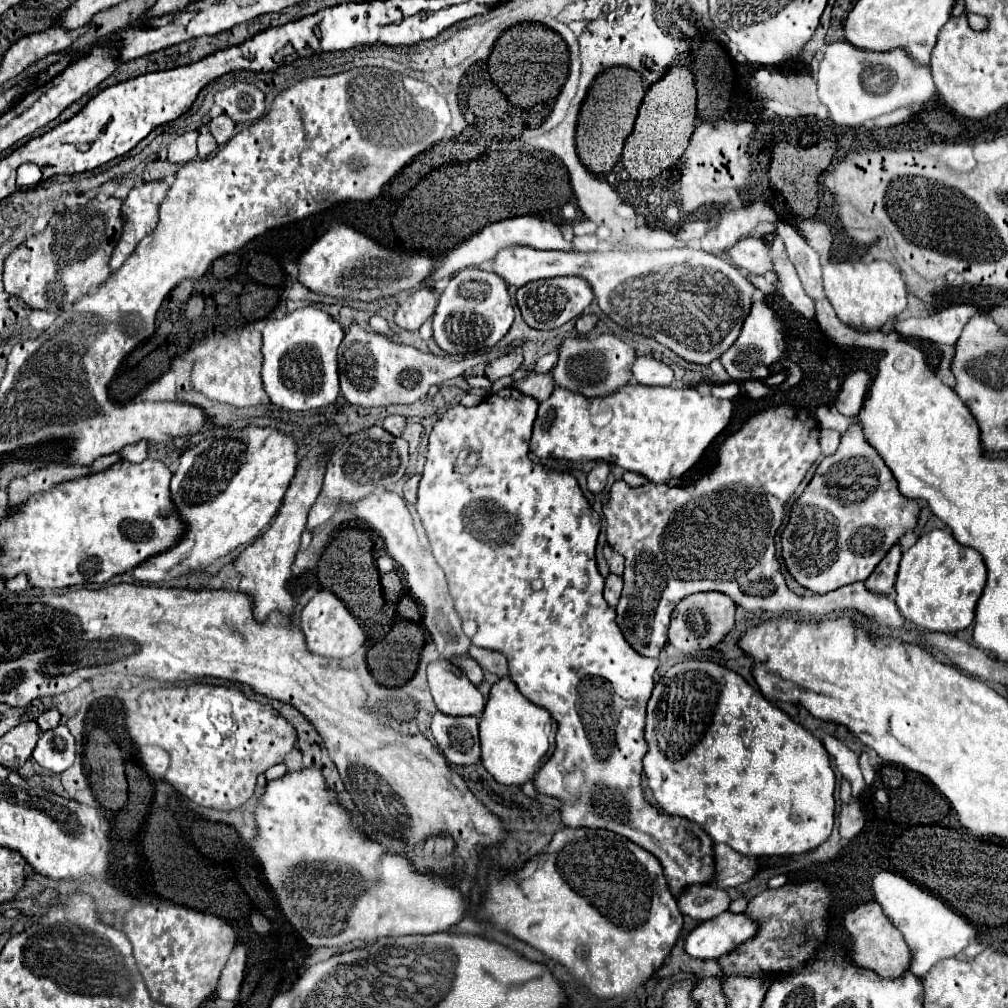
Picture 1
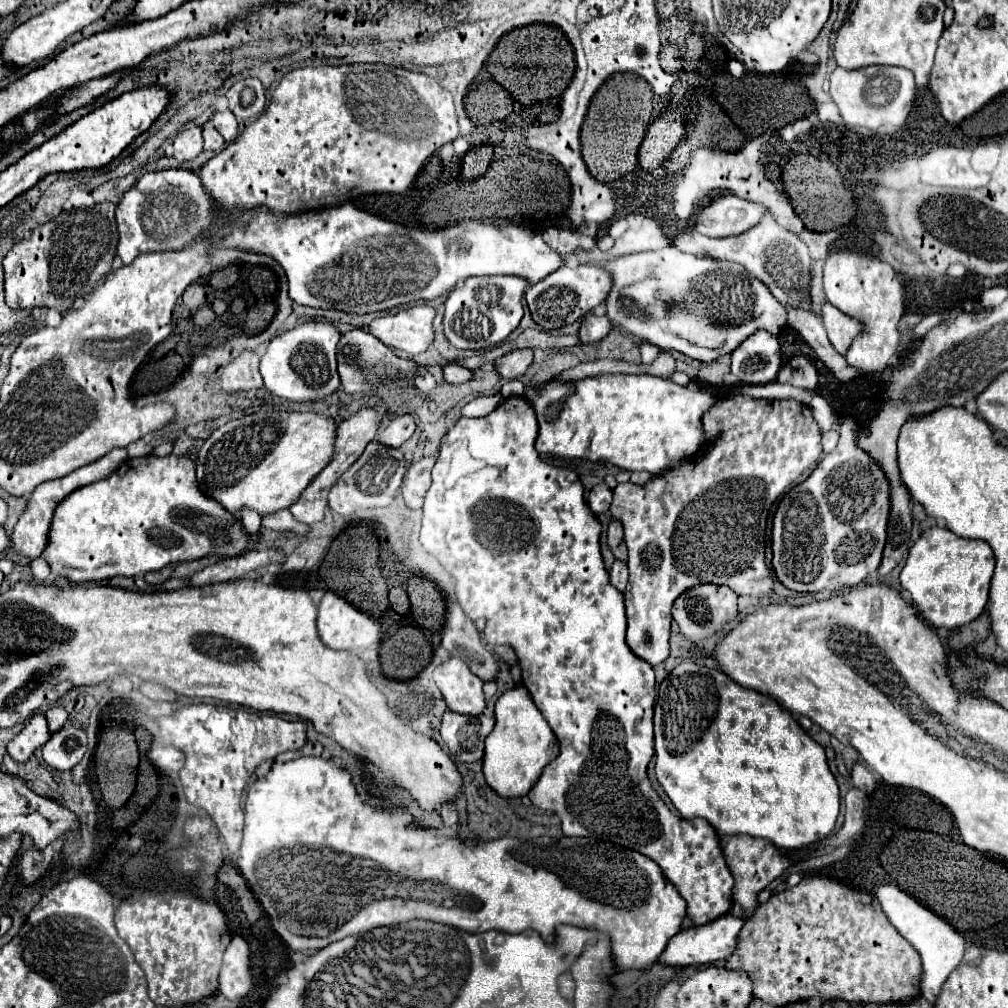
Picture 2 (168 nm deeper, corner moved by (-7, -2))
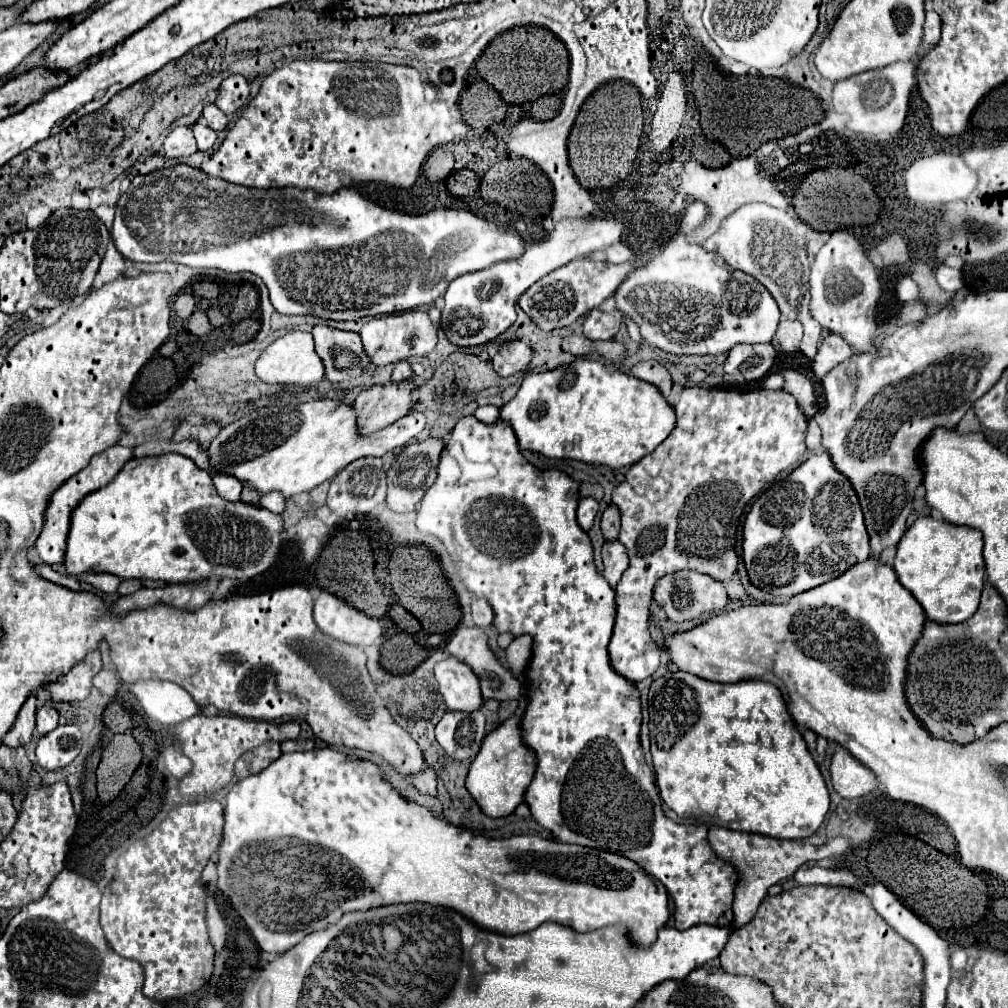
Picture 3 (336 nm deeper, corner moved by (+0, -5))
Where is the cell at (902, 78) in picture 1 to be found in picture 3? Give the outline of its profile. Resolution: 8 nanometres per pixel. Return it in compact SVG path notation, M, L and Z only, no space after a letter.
M894 62L890 66L868 70L834 84L834 108L836 112L846 114L850 118L848 128L854 132L894 134L904 126L910 102L910 96L904 94L912 92L914 86L916 86L916 66L912 62Z

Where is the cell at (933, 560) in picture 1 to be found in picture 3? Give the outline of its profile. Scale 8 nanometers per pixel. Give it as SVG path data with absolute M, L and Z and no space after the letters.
M930 516L918 518L898 542L894 570L900 584L920 602L928 620L940 624L964 622L976 612L986 580L982 534L976 528L954 526Z

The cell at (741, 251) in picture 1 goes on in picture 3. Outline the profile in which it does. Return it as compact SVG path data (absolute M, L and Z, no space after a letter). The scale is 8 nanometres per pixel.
M762 202L744 204L722 220L718 232L704 242L704 248L718 252L734 270L742 270L762 282L770 290L780 306L780 312L786 318L798 318L806 326L816 326L816 322L808 314L810 264L806 258L806 246L802 244L802 238L796 232L796 222L788 212Z

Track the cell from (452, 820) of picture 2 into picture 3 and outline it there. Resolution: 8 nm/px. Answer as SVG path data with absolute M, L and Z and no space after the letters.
M426 766L422 772L412 776L412 784L422 792L422 794L430 794L436 796L436 772L432 766Z

